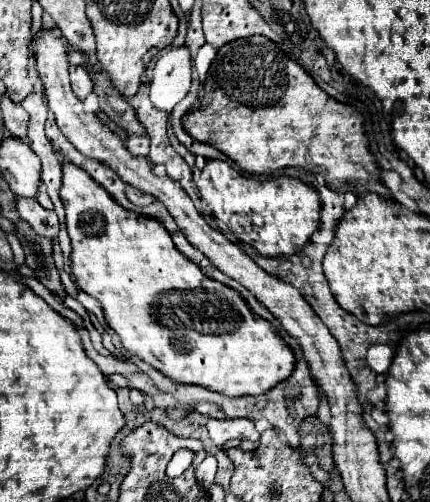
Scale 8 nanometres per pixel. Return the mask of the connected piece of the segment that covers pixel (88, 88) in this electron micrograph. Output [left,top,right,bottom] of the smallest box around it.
[70,67,94,101]

